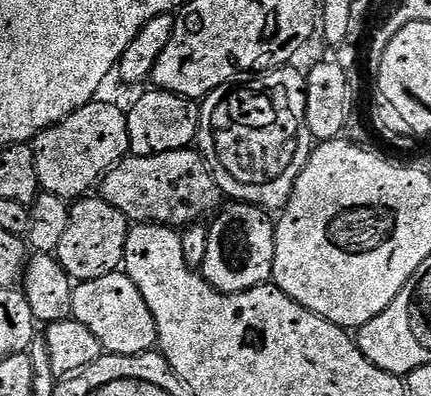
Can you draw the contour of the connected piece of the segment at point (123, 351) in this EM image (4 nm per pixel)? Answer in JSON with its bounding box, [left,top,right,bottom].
[72,270,157,355]

